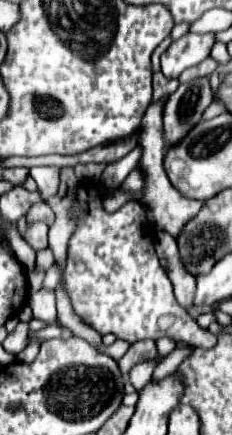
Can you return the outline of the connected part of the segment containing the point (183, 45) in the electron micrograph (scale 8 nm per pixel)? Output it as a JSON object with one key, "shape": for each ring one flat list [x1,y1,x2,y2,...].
{"shape":[[186,33,174,41,162,55,162,73,172,79,178,77,184,69,198,65,210,55,214,45,214,33]]}

